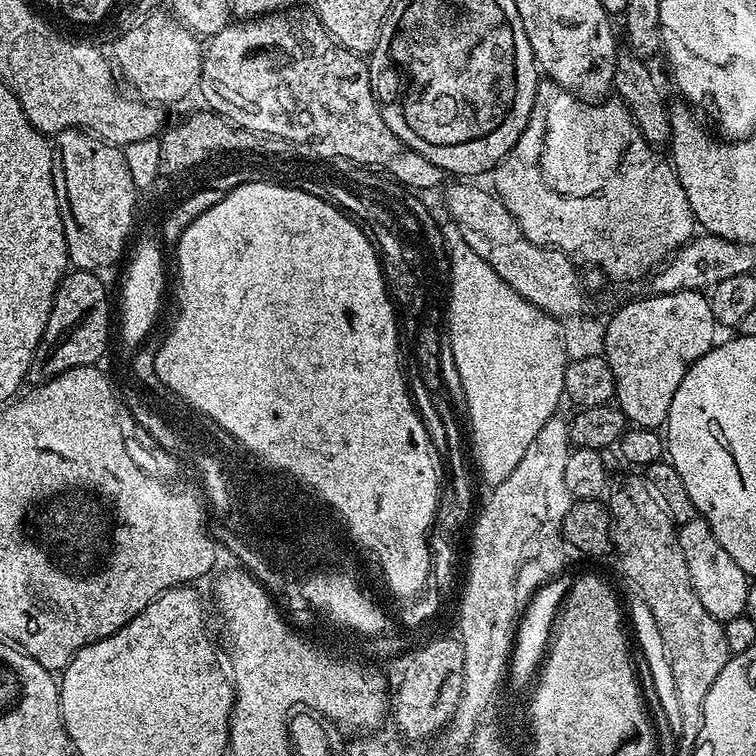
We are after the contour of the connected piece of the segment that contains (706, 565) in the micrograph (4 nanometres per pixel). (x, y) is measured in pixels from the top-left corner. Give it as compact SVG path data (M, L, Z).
M697 518L679 525L676 537L678 546L682 546L682 558L686 558L686 570L690 570L690 586L694 586L698 602L702 602L708 613L721 622L743 616L750 578L742 566L738 566L738 562L734 562L734 558L722 550L722 542L714 538L714 530L710 530L703 518Z

